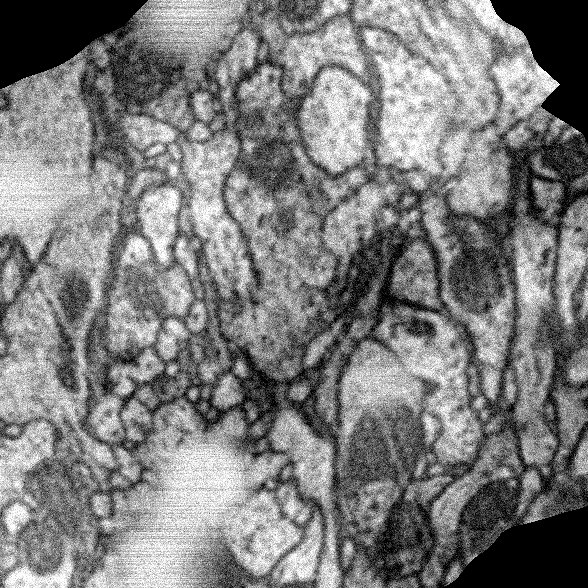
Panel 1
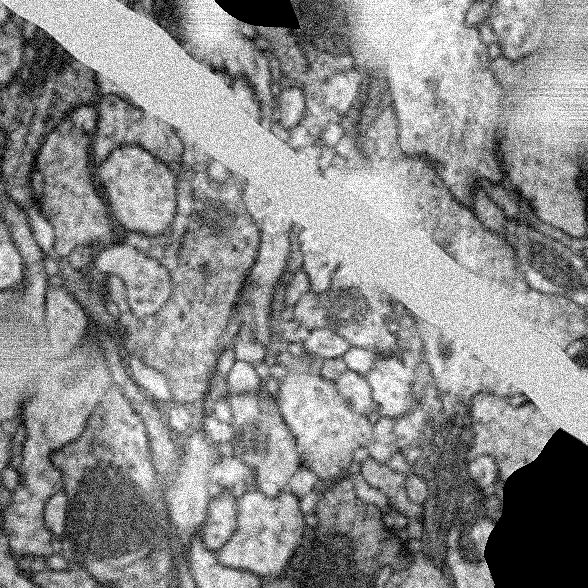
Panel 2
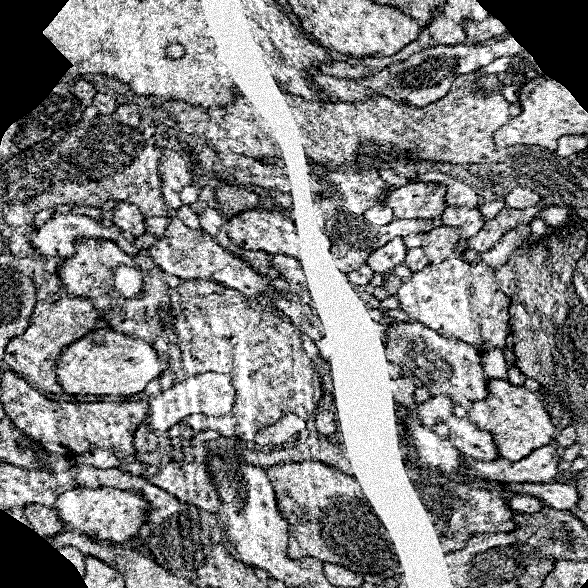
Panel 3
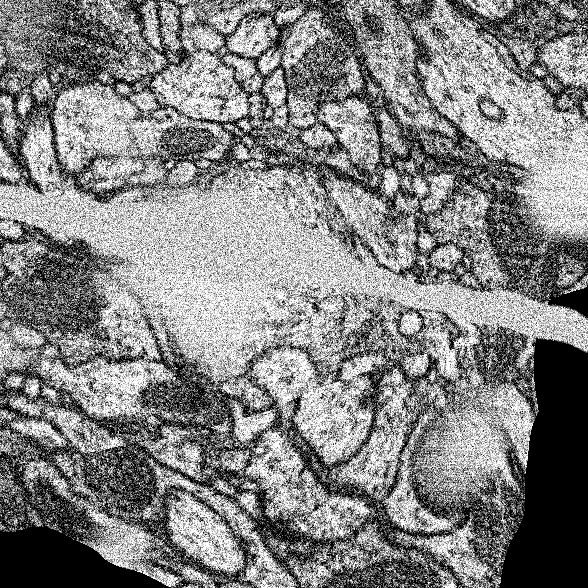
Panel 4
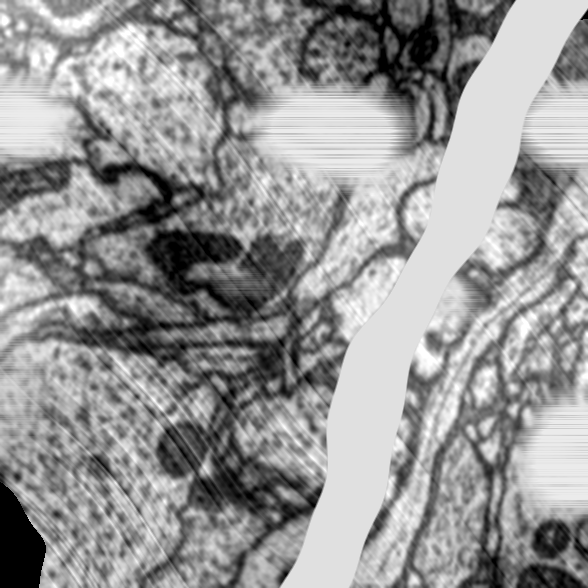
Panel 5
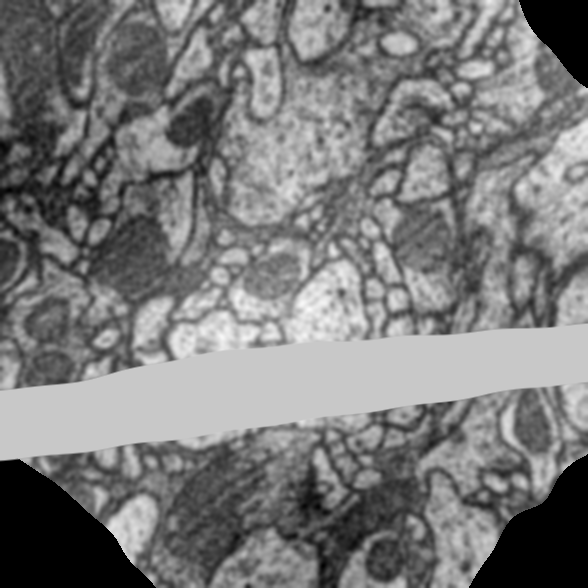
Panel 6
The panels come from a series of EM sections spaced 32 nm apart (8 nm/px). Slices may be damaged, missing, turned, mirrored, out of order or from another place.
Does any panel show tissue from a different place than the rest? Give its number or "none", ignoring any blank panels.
5

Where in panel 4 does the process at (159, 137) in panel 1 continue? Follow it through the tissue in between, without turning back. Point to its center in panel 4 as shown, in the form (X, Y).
(444, 183)

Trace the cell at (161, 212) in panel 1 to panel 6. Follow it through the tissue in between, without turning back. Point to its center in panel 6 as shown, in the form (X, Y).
(427, 176)

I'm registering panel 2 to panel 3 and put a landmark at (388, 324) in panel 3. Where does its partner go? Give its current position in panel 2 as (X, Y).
(257, 383)

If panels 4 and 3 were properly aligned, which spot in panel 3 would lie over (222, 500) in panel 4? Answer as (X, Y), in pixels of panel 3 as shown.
(120, 477)

